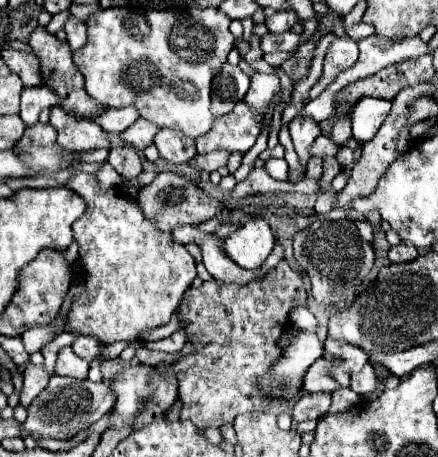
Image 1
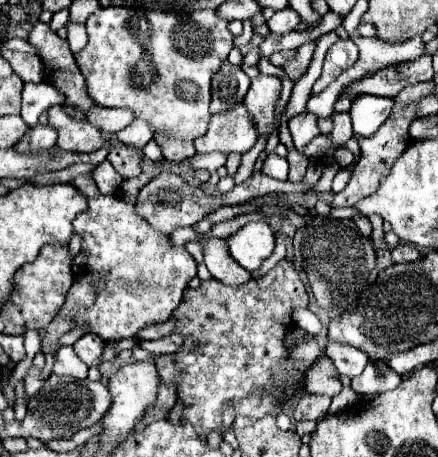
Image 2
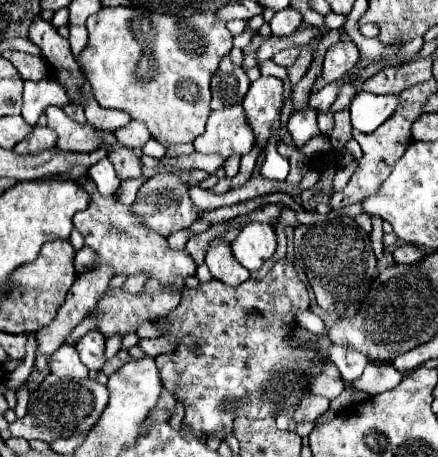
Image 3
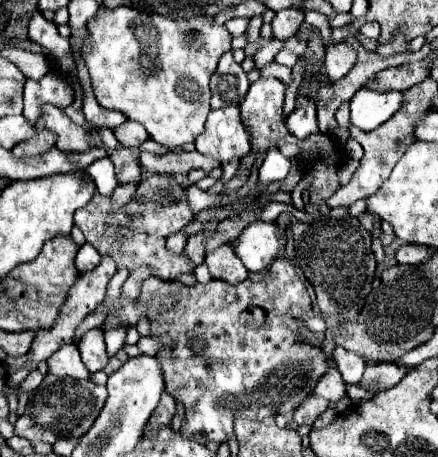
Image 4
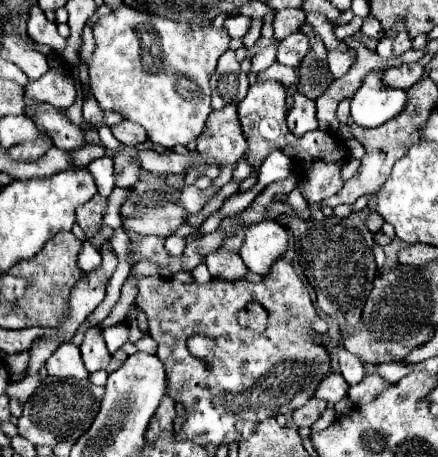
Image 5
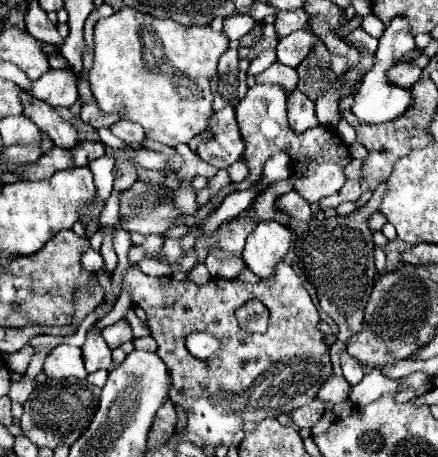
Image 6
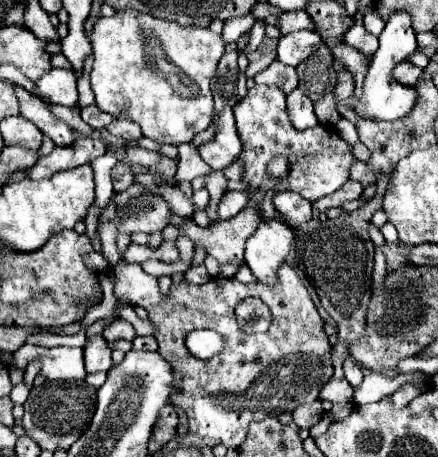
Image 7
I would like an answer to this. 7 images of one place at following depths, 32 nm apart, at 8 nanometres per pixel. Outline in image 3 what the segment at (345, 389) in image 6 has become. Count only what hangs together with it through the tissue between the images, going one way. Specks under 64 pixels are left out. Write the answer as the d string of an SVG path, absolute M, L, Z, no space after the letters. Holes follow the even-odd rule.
M326 360L322 364L322 370L310 378L310 384L308 384L308 390L312 394L320 394L320 396L326 396L330 400L334 400L342 390L344 390L344 384L342 384L342 378L340 378L340 372L336 372L336 366Z

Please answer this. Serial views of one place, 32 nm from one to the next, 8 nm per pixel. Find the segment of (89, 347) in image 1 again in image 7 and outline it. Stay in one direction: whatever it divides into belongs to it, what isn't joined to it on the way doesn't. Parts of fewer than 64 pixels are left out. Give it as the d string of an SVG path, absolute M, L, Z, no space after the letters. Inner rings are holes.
M90 336L84 346L84 360L86 360L86 372L108 372L112 368L112 356L106 340L102 336Z

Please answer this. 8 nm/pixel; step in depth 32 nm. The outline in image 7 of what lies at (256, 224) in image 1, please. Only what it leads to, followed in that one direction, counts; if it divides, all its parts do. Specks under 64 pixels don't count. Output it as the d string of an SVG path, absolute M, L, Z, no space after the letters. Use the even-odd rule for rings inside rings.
M262 220L246 240L244 262L252 274L266 284L276 284L276 268L286 260L292 246L292 228L278 220Z

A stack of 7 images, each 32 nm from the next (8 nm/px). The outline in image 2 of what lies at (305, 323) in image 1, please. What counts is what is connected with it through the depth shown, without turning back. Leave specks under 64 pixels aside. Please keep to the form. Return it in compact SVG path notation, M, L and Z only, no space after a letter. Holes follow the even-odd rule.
M296 308L296 310L292 312L292 322L294 322L298 328L312 335L317 335L322 328L319 318L314 316L308 308Z

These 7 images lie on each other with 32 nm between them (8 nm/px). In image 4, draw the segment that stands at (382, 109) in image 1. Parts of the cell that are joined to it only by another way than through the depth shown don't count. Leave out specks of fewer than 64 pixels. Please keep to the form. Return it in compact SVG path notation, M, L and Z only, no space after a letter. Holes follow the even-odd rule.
M360 88L352 102L350 102L350 118L352 118L352 124L356 128L360 128L362 132L372 132L376 130L380 124L384 124L388 120L388 114L394 114L402 104L402 94L400 92L376 92L376 90L370 90L370 88Z

